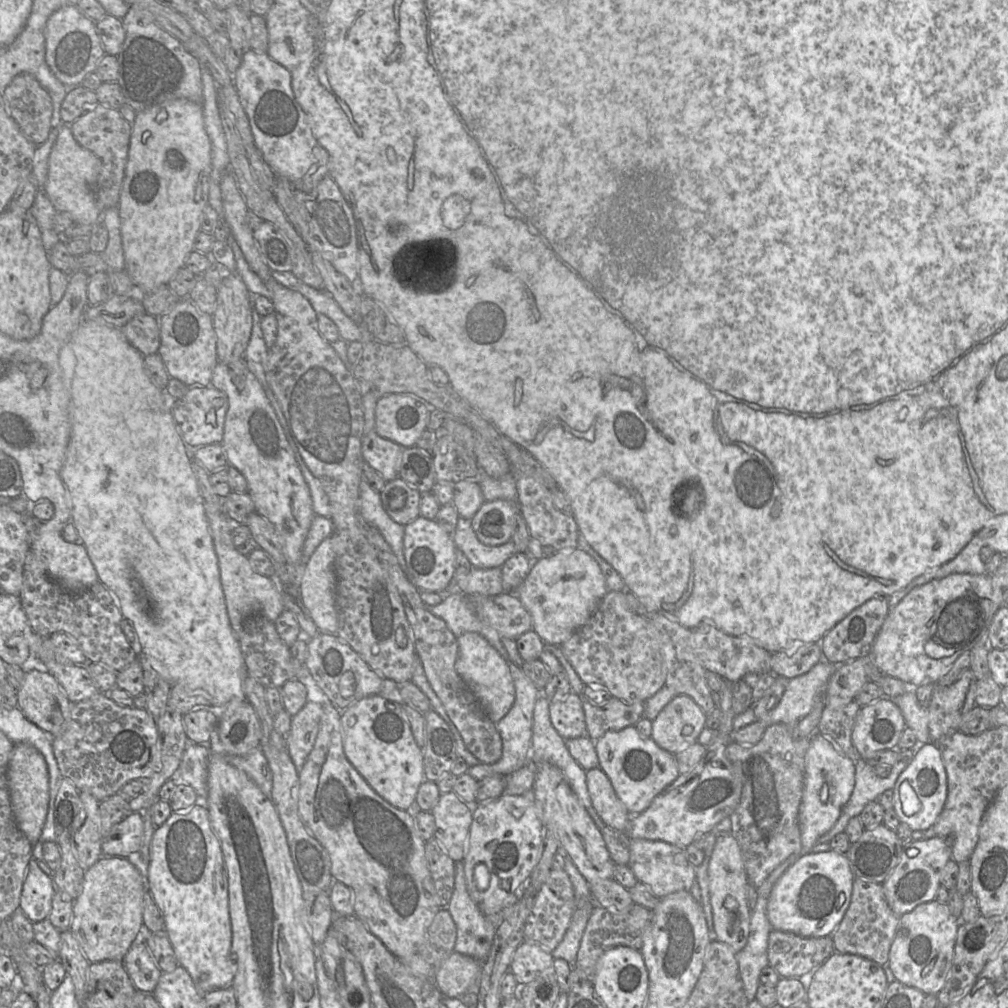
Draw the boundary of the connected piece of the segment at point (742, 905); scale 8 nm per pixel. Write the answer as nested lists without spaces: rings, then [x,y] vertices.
[[[731,833],[717,836],[708,866],[708,877],[716,939],[738,953],[746,945],[749,936],[751,910],[747,901],[748,876],[740,847]]]

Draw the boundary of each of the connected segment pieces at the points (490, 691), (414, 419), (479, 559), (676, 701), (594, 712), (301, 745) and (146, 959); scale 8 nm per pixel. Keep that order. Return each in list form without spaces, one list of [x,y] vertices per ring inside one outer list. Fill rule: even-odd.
[[[466,632],[457,638],[457,643],[456,672],[479,700],[488,717],[497,723],[507,714],[515,700],[509,667],[499,652],[479,633]]]
[[[387,394],[378,399],[375,408],[376,433],[403,448],[412,447],[427,429],[430,406],[416,396]]]
[[[462,517],[457,521],[453,540],[471,565],[480,569],[502,567],[508,558],[519,552],[512,540],[496,546],[481,543],[472,528],[471,519]]]
[[[675,695],[658,713],[652,724],[652,739],[672,754],[697,742],[707,714],[688,695]]]
[[[612,697],[604,704],[594,704],[583,698],[586,734],[592,740],[599,739],[606,731],[619,731],[634,726],[644,713],[644,702],[628,703]]]
[[[307,701],[304,707],[292,716],[287,751],[297,772],[301,771],[313,749],[322,712],[321,704]]]
[[[135,940],[122,963],[134,987],[142,993],[152,994],[162,971],[154,961],[144,940]]]

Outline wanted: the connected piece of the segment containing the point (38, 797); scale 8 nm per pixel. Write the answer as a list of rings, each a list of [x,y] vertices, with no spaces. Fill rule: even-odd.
[[[16,744],[9,761],[7,780],[16,824],[26,838],[35,844],[41,836],[49,802],[49,773],[43,755],[30,744]]]

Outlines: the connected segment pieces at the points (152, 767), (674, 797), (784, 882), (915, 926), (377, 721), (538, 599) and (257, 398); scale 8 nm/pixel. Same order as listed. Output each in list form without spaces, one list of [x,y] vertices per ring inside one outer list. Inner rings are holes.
[[[104,693],[72,702],[70,718],[52,738],[52,747],[61,776],[70,779],[79,792],[86,791],[99,802],[118,793],[130,780],[149,778],[160,764],[156,719],[145,708],[118,704]]]
[[[732,684],[718,694],[721,724],[718,729],[713,730],[705,757],[692,771],[680,774],[654,798],[646,810],[630,817],[627,827],[630,838],[660,840],[685,848],[697,834],[711,832],[720,821],[730,817],[737,807],[742,783],[725,754],[730,739],[732,740],[733,720],[736,715],[732,706]]]
[[[833,850],[801,854],[770,894],[767,917],[772,928],[802,937],[831,936],[849,907],[854,879],[845,854]]]
[[[936,900],[922,903],[900,916],[888,960],[895,981],[919,989],[924,994],[937,995],[950,973],[960,923],[961,919],[953,916],[948,904]]]
[[[370,695],[346,708],[341,713],[346,758],[382,798],[398,809],[407,809],[425,778],[423,749],[414,740],[402,704]]]
[[[576,547],[558,550],[558,553],[550,558],[533,560],[527,577],[513,594],[530,613],[532,630],[544,644],[562,645],[590,619],[607,592],[605,578],[598,563],[585,551]]]
[[[244,358],[228,364],[218,362],[213,370],[210,386],[224,392],[228,399],[223,439],[220,443],[225,451],[227,462],[245,477],[248,485],[247,493],[255,505],[255,511],[274,525],[281,540],[286,564],[290,568],[294,568],[300,564],[304,541],[315,513],[312,509],[309,487],[294,457],[285,432],[265,394],[264,388],[250,372]]]

